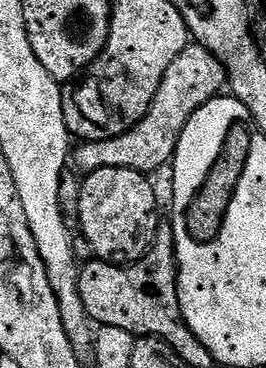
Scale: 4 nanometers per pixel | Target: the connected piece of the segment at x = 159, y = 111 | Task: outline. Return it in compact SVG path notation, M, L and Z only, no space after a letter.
M204 44L186 46L183 52L179 52L179 56L175 56L175 60L171 60L171 68L163 72L159 92L155 92L155 100L151 100L147 112L130 130L113 139L101 139L98 142L82 141L78 150L76 147L75 158L77 154L77 166L82 170L82 175L88 176L103 168L127 168L146 176L153 176L156 170L161 170L164 166L166 169L173 161L173 154L179 144L179 136L183 136L183 128L187 128L187 120L191 120L191 116L195 116L195 112L203 108L203 104L218 97L226 86L227 71L221 59L211 53Z

